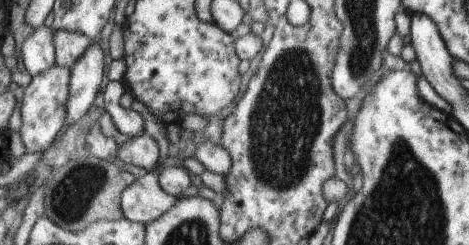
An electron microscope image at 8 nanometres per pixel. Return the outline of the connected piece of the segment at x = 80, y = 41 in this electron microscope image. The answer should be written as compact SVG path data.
M59 29L53 33L53 42L56 52L56 64L65 65L70 70L87 50L91 40L79 31Z

